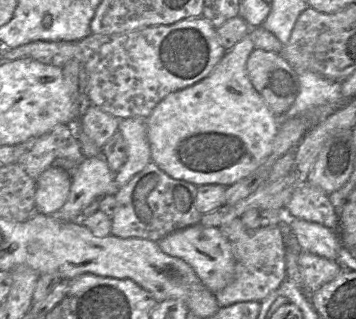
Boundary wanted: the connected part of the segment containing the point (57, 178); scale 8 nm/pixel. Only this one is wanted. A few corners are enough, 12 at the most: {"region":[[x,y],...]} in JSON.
{"region":[[59,167],[36,181],[35,208],[55,214],[66,202],[71,175]]}

